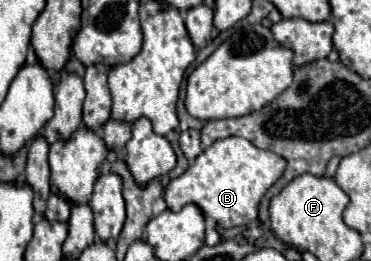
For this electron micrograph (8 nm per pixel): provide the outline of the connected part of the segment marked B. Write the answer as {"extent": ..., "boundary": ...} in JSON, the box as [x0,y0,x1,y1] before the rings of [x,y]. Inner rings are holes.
{"extent":[164,137,286,227],"boundary":[[[244,137],[218,139],[206,151],[202,151],[194,159],[194,163],[190,163],[188,169],[180,177],[170,179],[170,183],[164,189],[164,201],[166,201],[170,211],[180,211],[184,205],[194,203],[194,205],[198,205],[204,211],[206,217],[212,217],[220,227],[248,225],[248,223],[258,219],[258,203],[260,203],[262,195],[266,193],[266,189],[280,179],[284,167],[286,167],[286,163],[284,163],[284,159],[280,159],[280,155],[276,155],[272,151],[258,149],[256,145],[252,145]]]}

